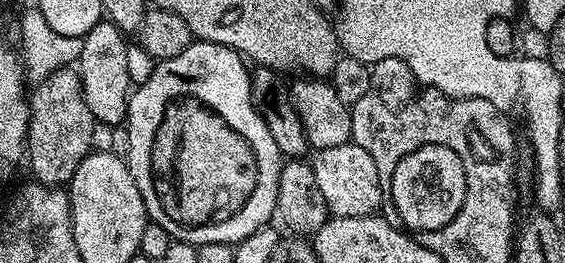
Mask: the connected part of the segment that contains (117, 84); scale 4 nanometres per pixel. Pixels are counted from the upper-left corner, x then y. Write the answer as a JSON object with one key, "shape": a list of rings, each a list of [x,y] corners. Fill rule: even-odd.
{"shape":[[[104,18],[82,41],[80,75],[88,107],[100,124],[118,126],[130,111],[132,83],[130,84],[130,56],[126,53],[127,37],[117,26]],[[82,67],[82,68],[81,68]]]}

